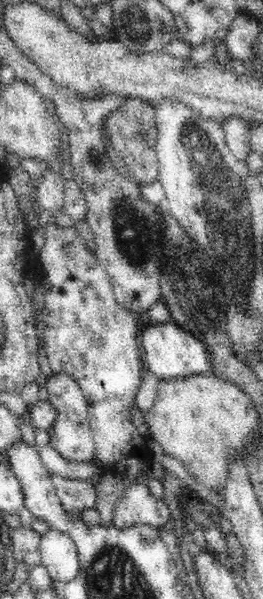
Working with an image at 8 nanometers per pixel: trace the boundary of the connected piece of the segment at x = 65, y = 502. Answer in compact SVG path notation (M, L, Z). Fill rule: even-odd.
M50 473L58 501L66 513L94 508L96 488L90 479L66 479Z

